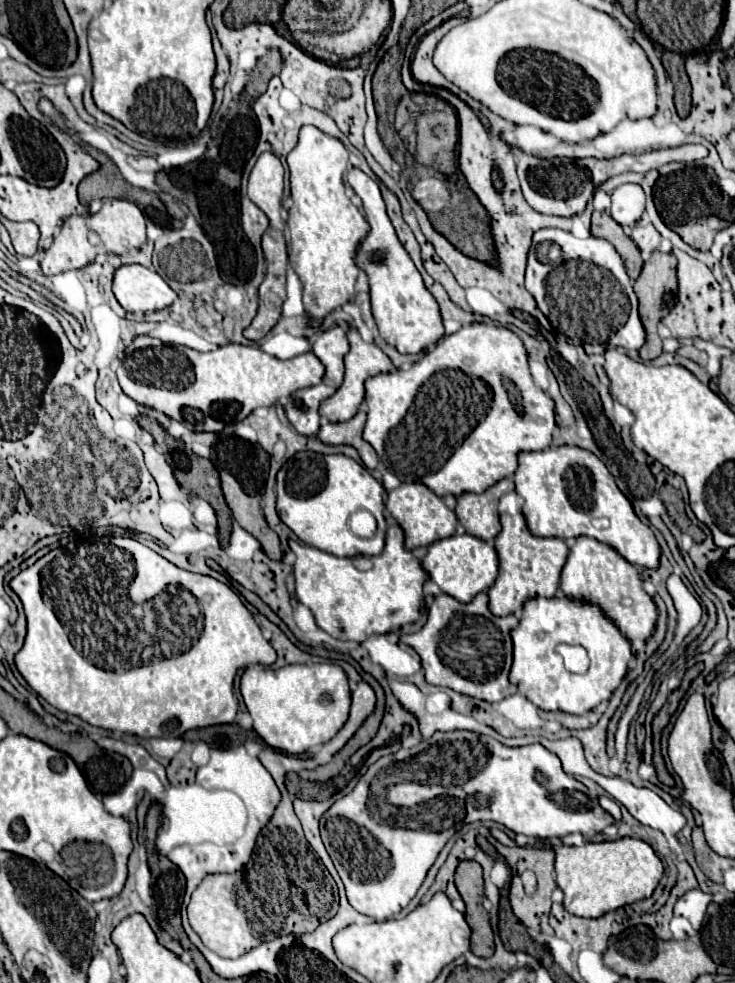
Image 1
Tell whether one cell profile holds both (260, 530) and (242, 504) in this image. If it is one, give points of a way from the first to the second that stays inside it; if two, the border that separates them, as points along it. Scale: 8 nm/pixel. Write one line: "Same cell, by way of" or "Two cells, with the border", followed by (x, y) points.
Same cell, by way of (248, 518)

